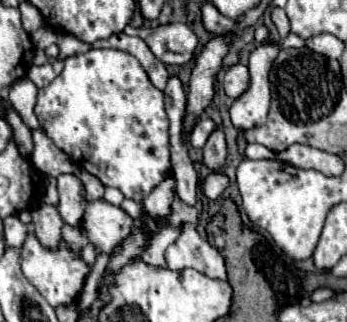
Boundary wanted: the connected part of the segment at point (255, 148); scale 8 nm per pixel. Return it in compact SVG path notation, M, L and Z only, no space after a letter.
M257 143L248 144L244 155L249 159L275 159L275 153L273 151Z

